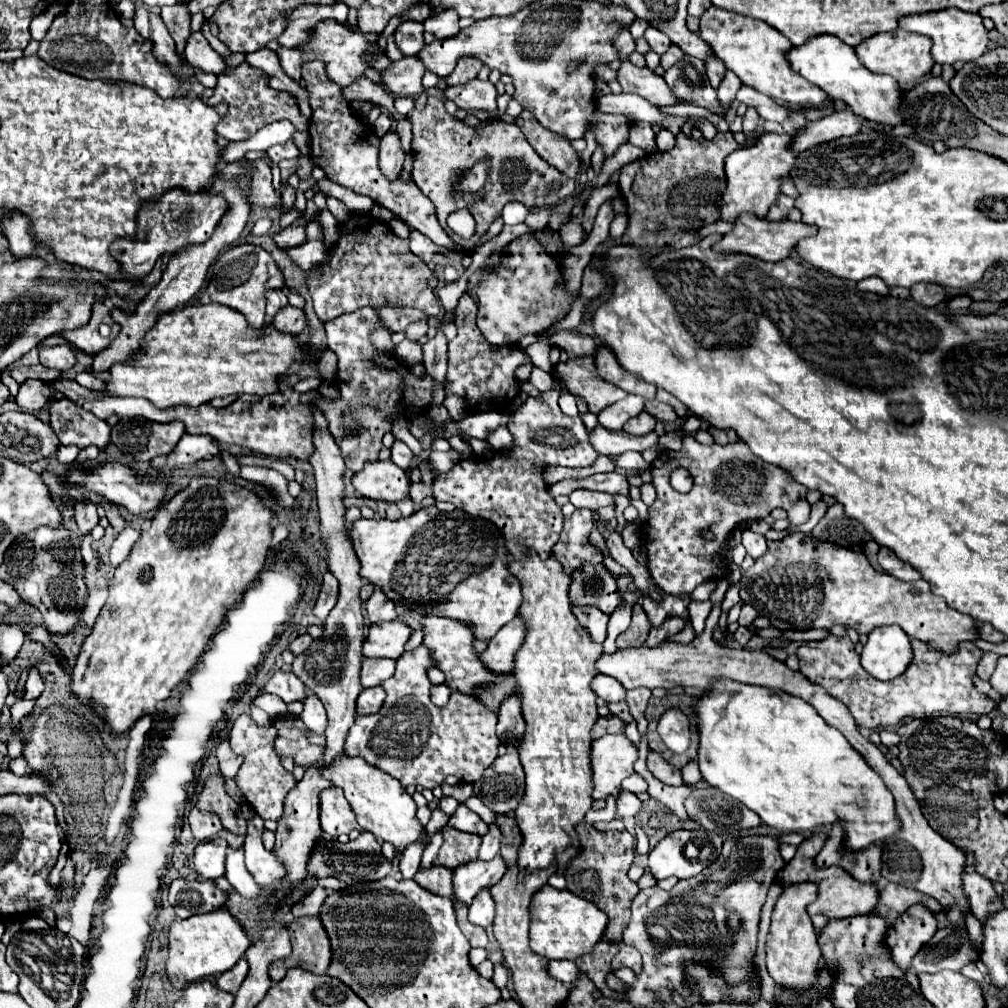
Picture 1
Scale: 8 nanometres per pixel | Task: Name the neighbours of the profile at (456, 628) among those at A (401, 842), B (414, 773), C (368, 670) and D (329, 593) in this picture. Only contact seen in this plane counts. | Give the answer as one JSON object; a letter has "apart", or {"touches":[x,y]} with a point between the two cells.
{"A":"apart","B":{"touches":[477,700]},"C":"apart","D":"apart"}

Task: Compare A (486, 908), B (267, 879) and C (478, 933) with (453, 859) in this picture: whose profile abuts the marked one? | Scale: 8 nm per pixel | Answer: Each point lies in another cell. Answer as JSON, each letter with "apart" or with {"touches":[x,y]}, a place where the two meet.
{"A":"apart","B":"apart","C":"apart"}

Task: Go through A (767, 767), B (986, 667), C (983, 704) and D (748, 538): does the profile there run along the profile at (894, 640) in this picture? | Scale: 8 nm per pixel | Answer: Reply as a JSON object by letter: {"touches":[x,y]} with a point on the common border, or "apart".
{"A":"apart","B":"apart","C":{"touches":[892,678]},"D":"apart"}

